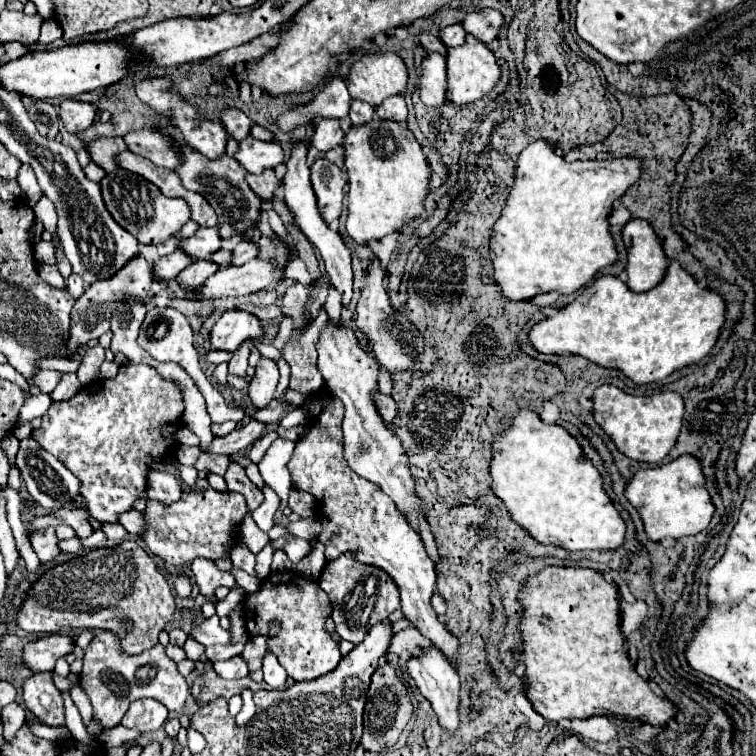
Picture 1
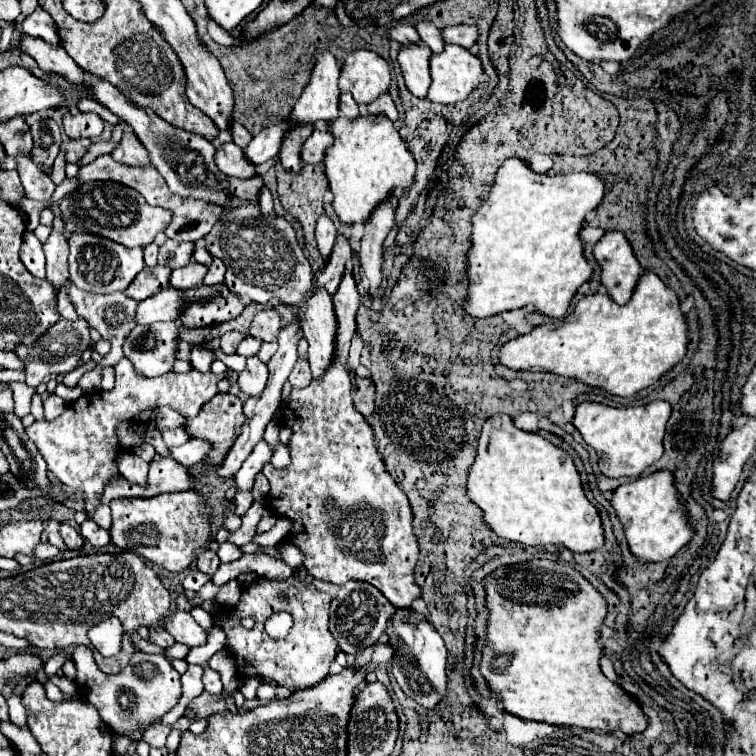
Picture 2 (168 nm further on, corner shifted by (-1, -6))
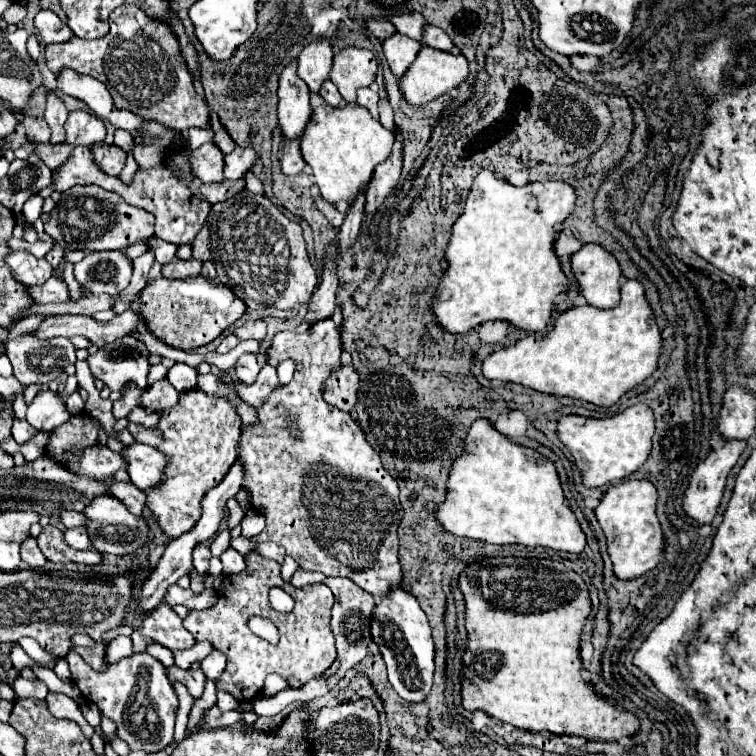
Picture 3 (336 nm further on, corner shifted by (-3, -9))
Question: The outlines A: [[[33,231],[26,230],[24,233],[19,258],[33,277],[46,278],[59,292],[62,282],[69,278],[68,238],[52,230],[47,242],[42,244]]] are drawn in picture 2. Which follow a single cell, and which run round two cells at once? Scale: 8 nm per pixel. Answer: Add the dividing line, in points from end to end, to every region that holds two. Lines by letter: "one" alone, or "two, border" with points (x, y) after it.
A: two, border (42, 244), (45, 261), (46, 277)

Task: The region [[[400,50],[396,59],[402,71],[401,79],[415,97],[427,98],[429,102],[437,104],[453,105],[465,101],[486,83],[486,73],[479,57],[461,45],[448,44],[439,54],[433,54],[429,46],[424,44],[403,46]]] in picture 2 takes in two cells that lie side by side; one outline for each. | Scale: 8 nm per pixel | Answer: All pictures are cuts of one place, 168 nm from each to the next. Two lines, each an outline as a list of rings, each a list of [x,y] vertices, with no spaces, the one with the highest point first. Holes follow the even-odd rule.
[[[424,44],[403,46],[400,50],[396,59],[406,89],[409,89],[415,97],[426,98],[433,81],[430,77],[430,57],[434,54],[429,46]]]
[[[448,44],[442,53],[430,57],[430,77],[433,79],[426,98],[429,102],[442,105],[453,105],[465,101],[471,93],[486,83],[486,73],[479,57],[469,53],[461,45]]]

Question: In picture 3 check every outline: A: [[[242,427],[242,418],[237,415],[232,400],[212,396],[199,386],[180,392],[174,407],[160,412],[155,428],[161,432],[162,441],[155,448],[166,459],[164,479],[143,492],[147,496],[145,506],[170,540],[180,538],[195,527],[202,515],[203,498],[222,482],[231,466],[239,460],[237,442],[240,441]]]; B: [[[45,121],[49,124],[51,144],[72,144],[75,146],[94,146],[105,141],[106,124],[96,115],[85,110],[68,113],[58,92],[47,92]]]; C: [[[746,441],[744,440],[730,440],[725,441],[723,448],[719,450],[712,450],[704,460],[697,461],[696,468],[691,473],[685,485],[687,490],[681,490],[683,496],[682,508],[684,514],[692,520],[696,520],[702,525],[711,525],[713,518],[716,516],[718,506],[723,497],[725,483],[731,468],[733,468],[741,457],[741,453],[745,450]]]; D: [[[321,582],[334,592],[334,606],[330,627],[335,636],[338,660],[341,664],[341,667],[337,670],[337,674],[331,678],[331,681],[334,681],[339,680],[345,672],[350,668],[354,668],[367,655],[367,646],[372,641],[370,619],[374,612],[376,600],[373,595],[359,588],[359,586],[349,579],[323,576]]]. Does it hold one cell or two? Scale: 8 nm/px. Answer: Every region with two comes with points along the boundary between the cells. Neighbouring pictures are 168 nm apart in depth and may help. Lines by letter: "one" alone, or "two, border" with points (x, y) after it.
A: one
B: two, border (68, 113), (63, 123), (66, 142)
C: one
D: one

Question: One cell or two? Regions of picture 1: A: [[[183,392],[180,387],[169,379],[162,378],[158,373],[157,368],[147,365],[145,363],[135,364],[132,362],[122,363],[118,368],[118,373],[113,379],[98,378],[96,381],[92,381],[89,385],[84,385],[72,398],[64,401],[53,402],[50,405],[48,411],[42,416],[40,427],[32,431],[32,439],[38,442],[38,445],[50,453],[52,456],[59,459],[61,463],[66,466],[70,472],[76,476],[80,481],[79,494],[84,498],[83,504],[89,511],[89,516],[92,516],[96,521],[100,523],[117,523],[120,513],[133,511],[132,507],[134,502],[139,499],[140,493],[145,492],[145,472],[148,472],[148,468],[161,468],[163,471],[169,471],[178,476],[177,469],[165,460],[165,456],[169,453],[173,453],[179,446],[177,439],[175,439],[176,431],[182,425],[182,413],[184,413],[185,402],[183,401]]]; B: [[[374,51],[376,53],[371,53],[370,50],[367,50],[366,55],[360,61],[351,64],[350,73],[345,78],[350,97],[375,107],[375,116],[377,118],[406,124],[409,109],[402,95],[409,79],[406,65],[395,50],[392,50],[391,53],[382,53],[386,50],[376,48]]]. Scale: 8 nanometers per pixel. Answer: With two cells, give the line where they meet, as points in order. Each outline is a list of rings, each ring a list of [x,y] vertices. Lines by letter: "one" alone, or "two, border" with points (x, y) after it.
A: one
B: two, border (401, 94), (391, 94), (375, 107)

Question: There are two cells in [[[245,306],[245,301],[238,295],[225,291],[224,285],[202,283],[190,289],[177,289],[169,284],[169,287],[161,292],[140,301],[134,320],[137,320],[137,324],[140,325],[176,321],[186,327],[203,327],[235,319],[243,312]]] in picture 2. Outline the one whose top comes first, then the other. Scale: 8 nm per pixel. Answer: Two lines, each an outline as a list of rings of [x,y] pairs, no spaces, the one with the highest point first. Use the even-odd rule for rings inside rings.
[[[202,283],[190,289],[169,287],[154,293],[152,297],[140,301],[134,320],[140,325],[176,321],[180,322],[184,309],[200,301],[210,301],[221,297],[225,292],[224,285],[206,285]]]
[[[225,291],[221,297],[200,301],[184,309],[180,324],[186,327],[203,327],[235,319],[243,312],[245,301],[238,295]]]

